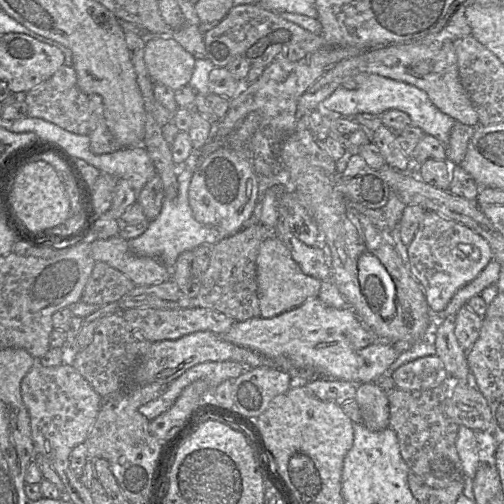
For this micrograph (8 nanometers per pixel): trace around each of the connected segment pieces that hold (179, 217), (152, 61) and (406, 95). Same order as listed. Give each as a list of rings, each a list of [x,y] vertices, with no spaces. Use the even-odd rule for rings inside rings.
[[[196,152],[189,163],[176,164],[179,167],[177,175],[178,195],[174,199],[164,197],[160,214],[152,221],[147,230],[139,237],[129,242],[130,249],[138,255],[149,256],[158,259],[168,269],[172,269],[179,255],[185,251],[194,251],[201,245],[212,247],[229,234],[221,229],[208,227],[198,222],[192,212],[189,203],[189,187],[193,170],[199,161],[199,152]]]
[[[170,35],[153,38],[144,47],[144,62],[151,80],[173,91],[189,85],[195,60]]]
[[[360,73],[355,75],[353,79],[357,84],[355,89],[348,90],[342,86],[338,87],[322,101],[320,109],[329,116],[347,118],[362,113],[381,116],[388,110],[400,110],[409,115],[412,120],[411,125],[420,128],[425,134],[435,137],[447,149],[450,133],[456,120],[437,108],[425,91],[406,82],[372,73]]]

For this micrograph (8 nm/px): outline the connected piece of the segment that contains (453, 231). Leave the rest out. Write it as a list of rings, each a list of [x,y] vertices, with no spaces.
[[[426,211],[407,248],[409,270],[422,286],[433,314],[443,311],[455,293],[473,281],[493,258],[489,243],[481,235],[432,211]]]

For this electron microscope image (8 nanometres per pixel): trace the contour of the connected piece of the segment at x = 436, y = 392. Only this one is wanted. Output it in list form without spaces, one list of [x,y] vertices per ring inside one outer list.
[[[449,377],[427,390],[394,388],[388,393],[390,423],[398,437],[401,456],[409,469],[432,489],[444,488],[456,480],[464,480],[463,465],[456,448],[459,426],[442,411],[442,403],[452,395],[455,380]]]

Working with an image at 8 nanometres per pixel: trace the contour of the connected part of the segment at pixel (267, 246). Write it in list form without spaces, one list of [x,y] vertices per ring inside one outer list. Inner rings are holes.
[[[276,236],[261,243],[256,265],[258,299],[261,317],[263,318],[282,314],[319,295],[322,281],[304,274],[293,260],[289,249]]]

